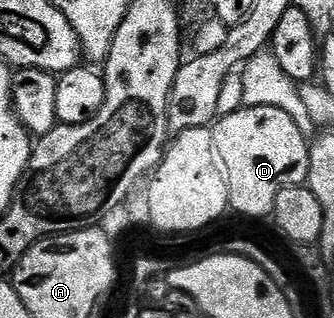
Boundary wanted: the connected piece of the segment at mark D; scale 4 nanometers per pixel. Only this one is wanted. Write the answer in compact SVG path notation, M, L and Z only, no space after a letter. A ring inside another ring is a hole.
M245 105L233 113L224 114L212 126L212 130L217 160L221 162L229 184L229 207L234 214L237 212L245 217L268 218L275 207L279 191L289 185L305 185L308 182L311 141L303 135L303 131L299 131L299 127L295 127L295 119L291 119L287 111L279 111L279 107L270 105Z

